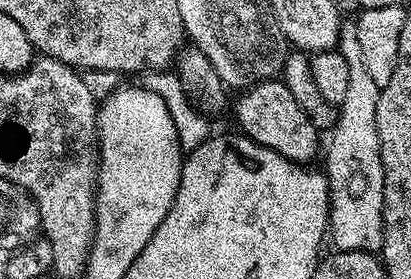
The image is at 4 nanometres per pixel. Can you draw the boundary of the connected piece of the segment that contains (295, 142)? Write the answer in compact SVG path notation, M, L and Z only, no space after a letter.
M282 79L263 80L260 84L246 89L235 104L235 120L239 123L238 131L260 148L268 148L284 156L295 164L310 165L315 155L320 155L320 129L307 120L303 108L295 100L295 93L282 84Z

